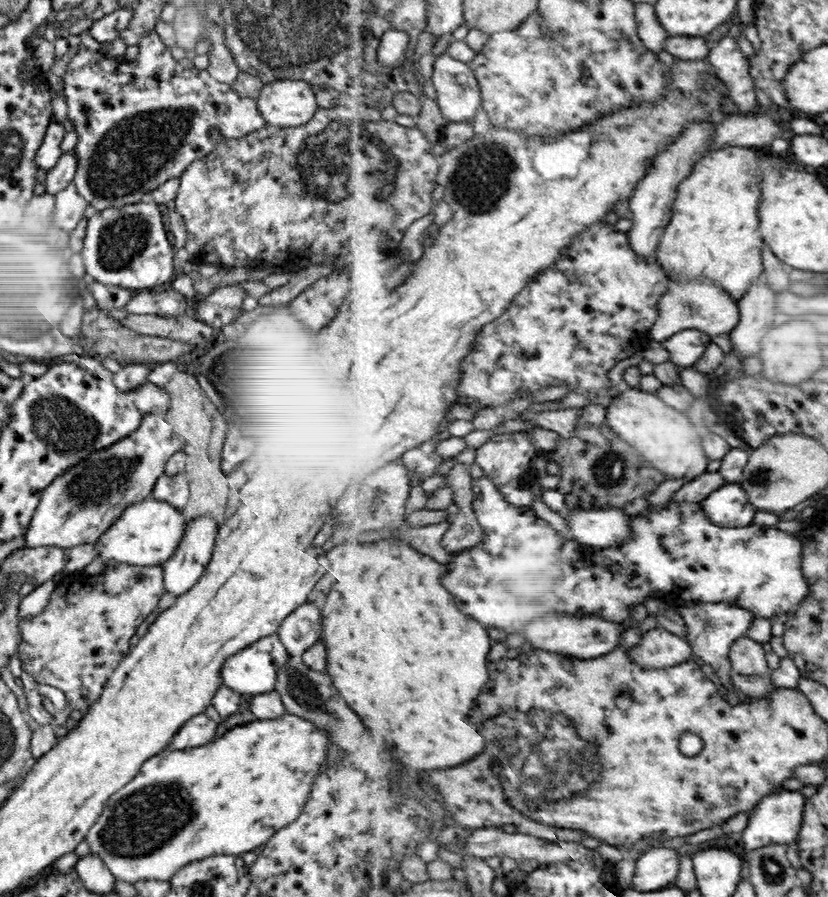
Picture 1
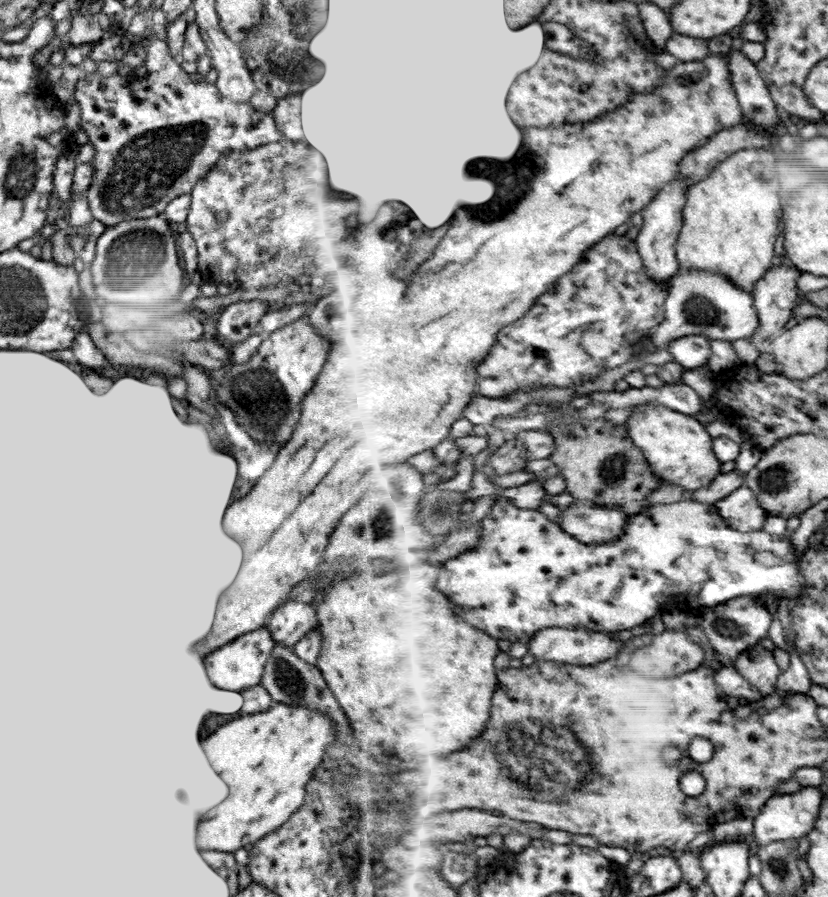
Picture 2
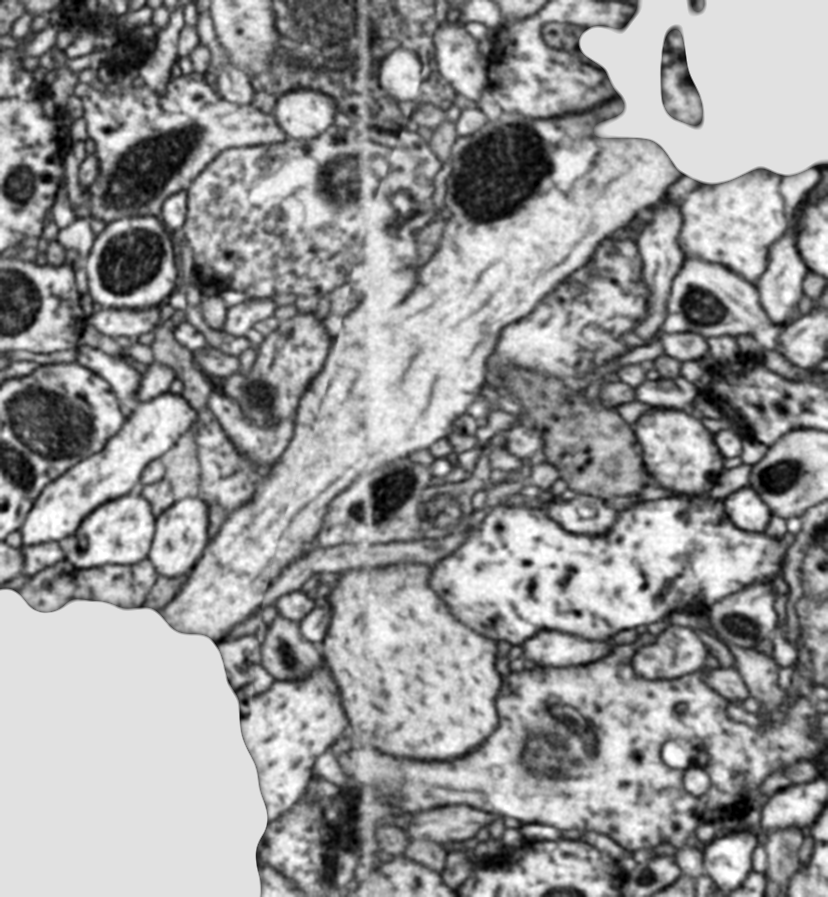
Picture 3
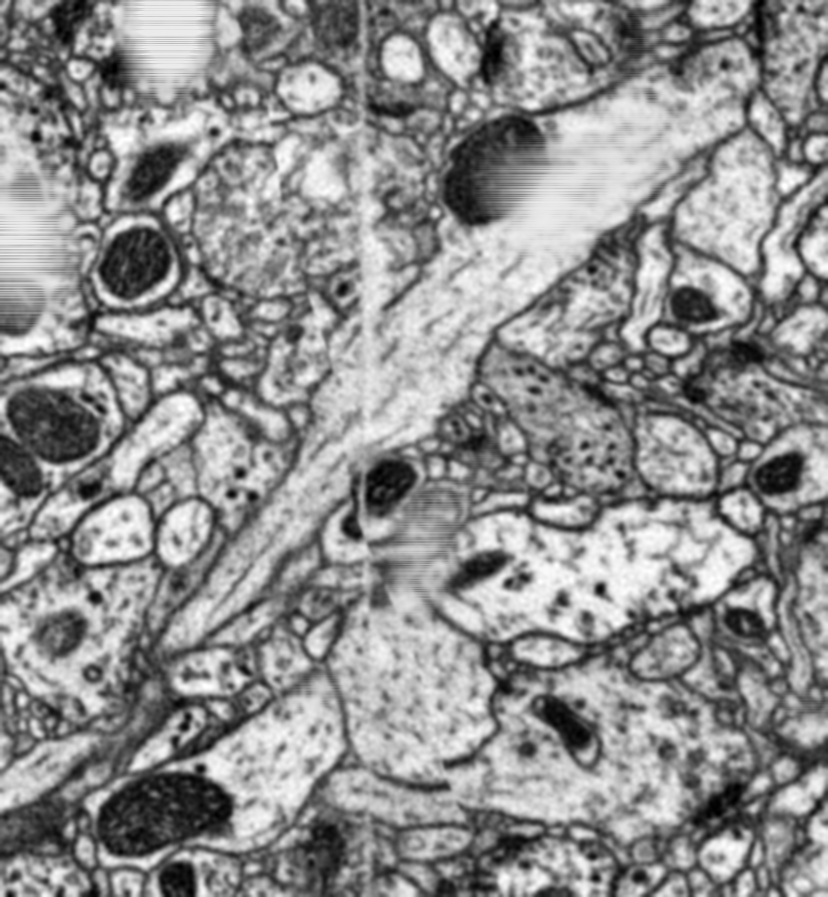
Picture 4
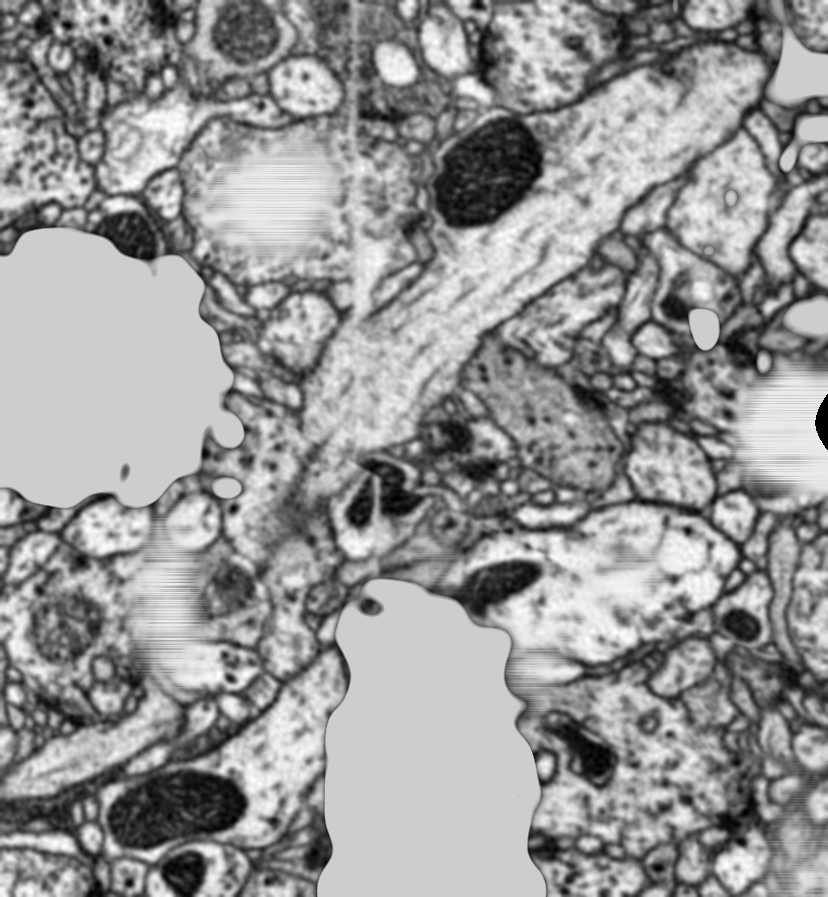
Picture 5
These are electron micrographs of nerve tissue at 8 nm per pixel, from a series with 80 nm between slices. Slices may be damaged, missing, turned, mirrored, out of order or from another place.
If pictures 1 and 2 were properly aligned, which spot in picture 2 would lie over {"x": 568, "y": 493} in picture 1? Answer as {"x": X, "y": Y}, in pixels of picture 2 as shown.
{"x": 578, "y": 497}

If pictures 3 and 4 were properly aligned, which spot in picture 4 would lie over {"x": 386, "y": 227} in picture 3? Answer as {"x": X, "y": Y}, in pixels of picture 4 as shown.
{"x": 381, "y": 226}

